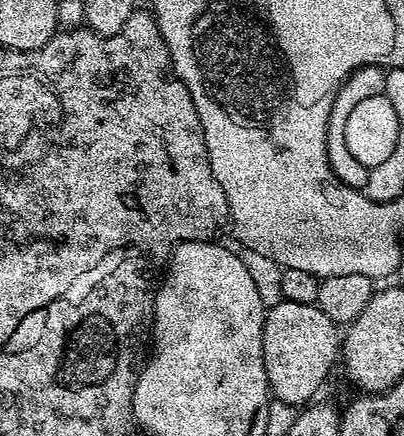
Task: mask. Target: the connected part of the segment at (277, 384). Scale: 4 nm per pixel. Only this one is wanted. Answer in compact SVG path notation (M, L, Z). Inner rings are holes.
M282 300L263 315L263 359L270 393L296 408L310 403L323 381L337 366L341 354L341 330L316 305Z

